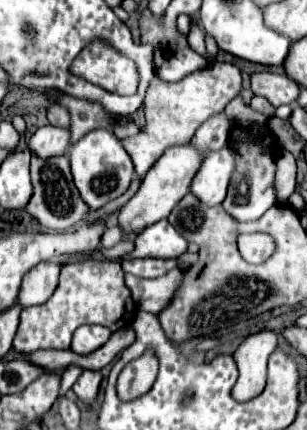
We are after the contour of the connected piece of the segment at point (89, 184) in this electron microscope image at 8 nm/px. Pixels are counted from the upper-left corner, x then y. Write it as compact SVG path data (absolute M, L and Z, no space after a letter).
M98 128L98 130L88 132L78 142L70 144L68 158L70 158L74 184L76 184L76 188L80 192L80 196L82 196L82 200L92 210L100 210L110 200L124 194L128 190L130 182L132 182L132 176L134 176L134 166L130 162L130 156L126 154L122 142L114 136L112 130Z

